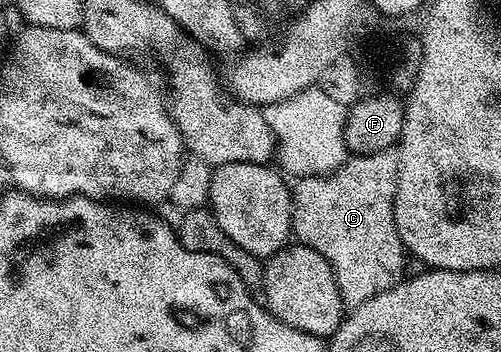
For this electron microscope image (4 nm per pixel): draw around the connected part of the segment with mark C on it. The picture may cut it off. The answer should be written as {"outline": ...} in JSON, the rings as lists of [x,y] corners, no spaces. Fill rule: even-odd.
{"outline":[[[398,152],[351,154],[330,175],[300,179],[292,187],[290,225],[301,246],[316,249],[332,269],[343,308],[364,305],[376,293],[402,282],[408,252],[402,246],[394,220],[398,180]]]}

